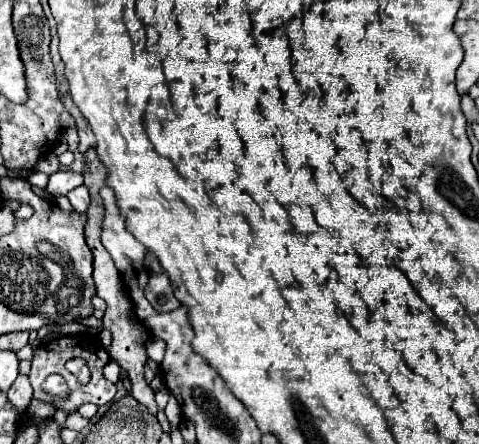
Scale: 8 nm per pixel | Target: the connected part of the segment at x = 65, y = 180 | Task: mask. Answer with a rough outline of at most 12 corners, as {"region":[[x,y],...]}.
{"region":[[59,170],[45,190],[53,198],[83,184],[81,174]]}

